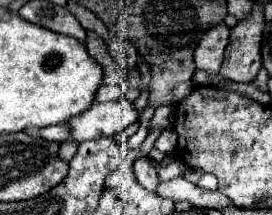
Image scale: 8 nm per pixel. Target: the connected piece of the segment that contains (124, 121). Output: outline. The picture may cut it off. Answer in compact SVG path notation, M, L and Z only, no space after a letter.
M119 99L107 103L93 103L85 113L67 121L69 141L79 145L89 139L113 137L135 121L137 121L137 111L129 101Z

